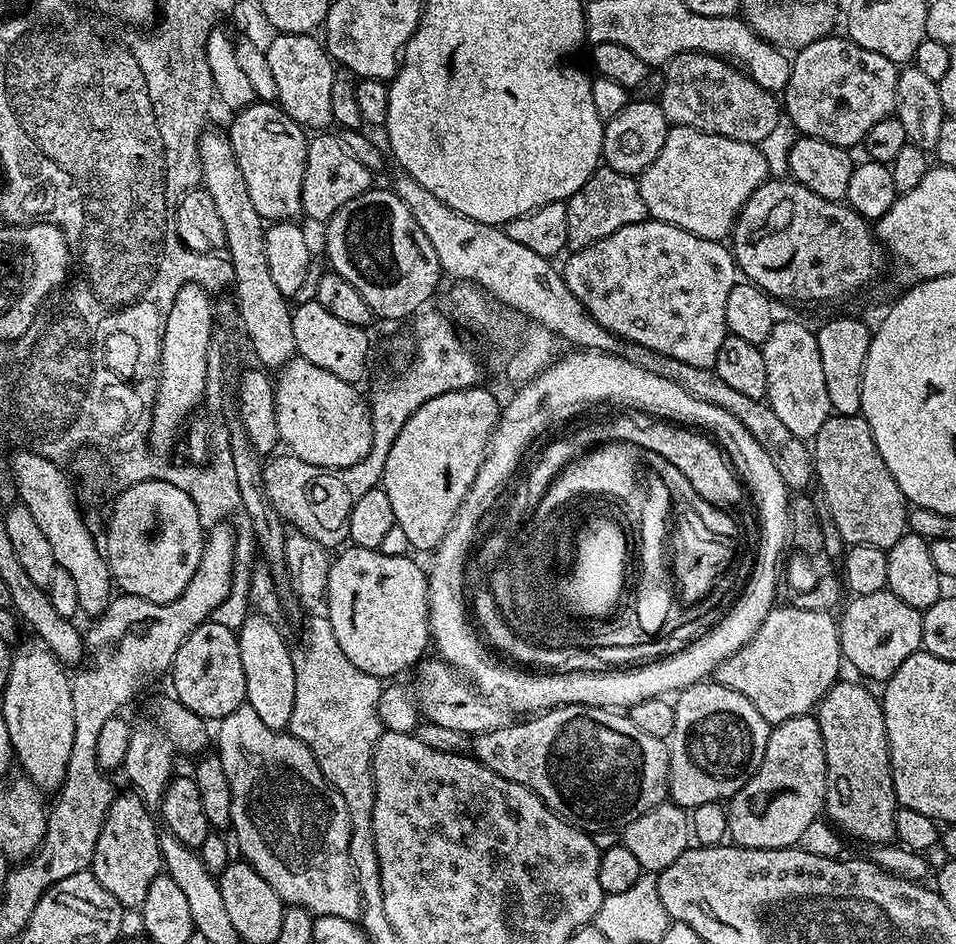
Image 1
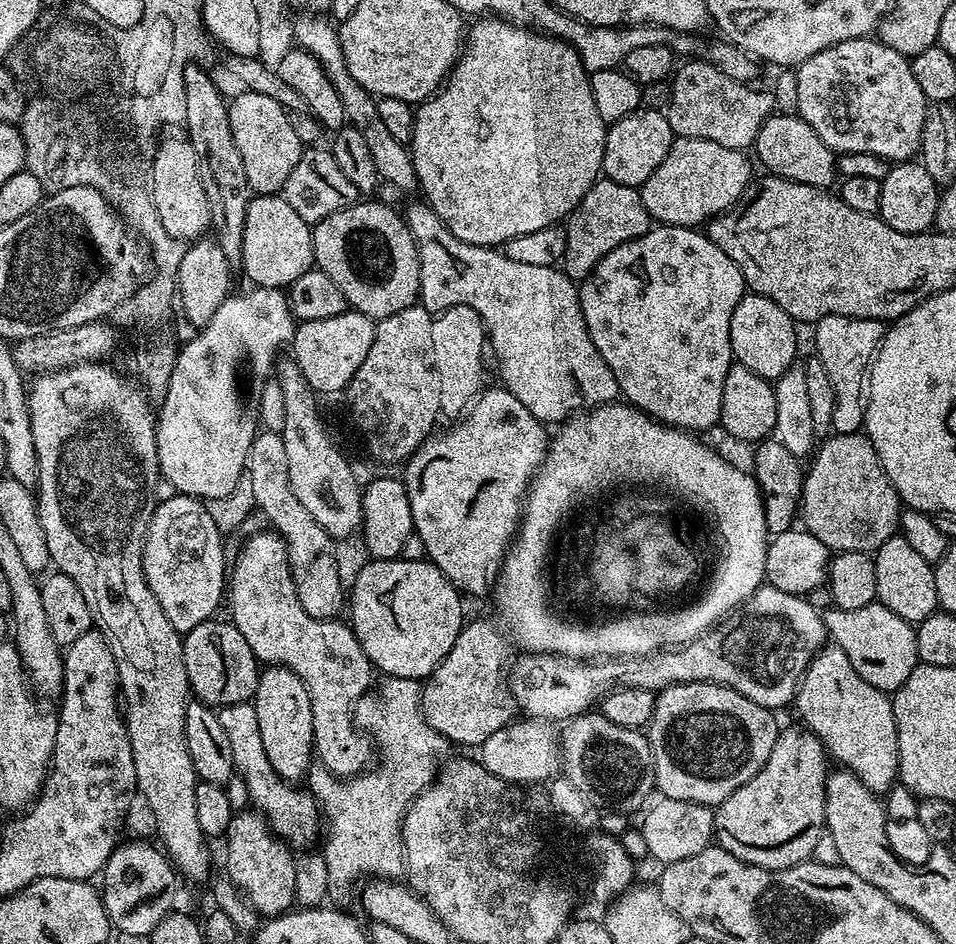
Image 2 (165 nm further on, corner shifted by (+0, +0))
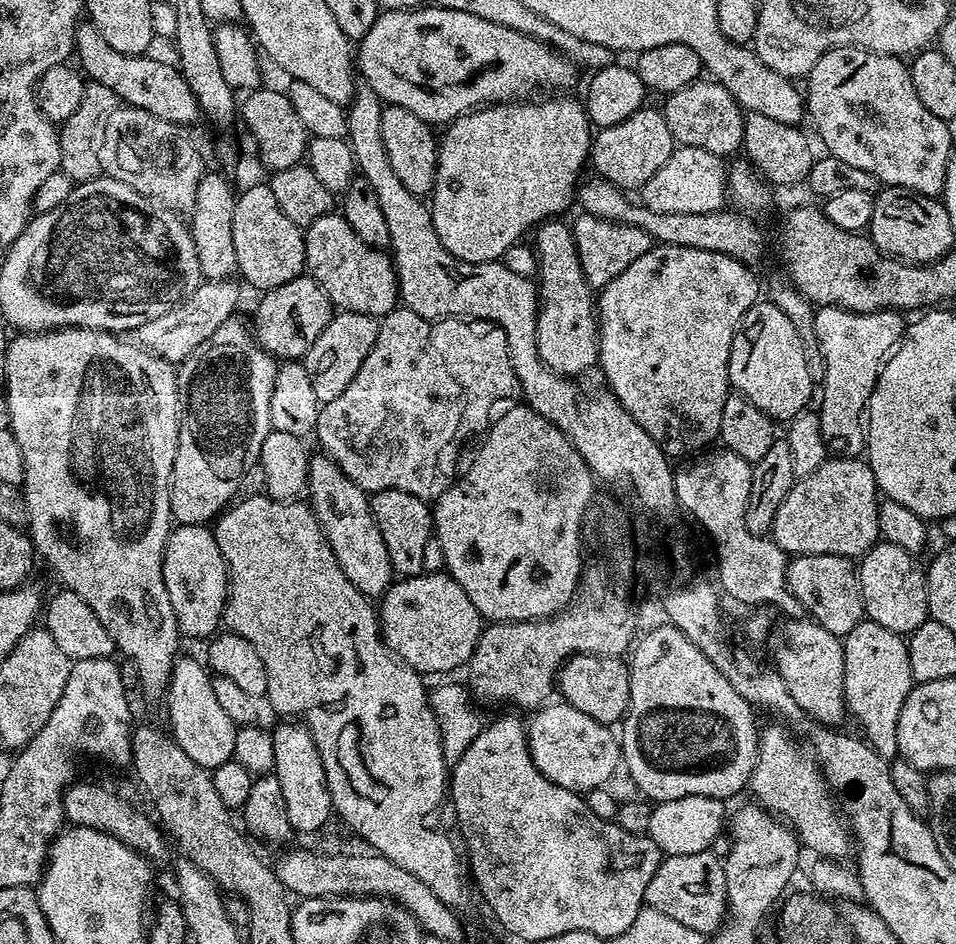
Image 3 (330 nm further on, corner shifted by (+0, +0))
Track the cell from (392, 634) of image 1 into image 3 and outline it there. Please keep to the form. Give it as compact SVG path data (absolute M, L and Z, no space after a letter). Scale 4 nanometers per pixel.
M429 572L419 576L405 576L391 583L378 604L380 634L384 643L396 657L421 674L442 672L451 674L455 668L462 669L469 663L478 646L482 631L480 611L470 602L466 590L458 586L453 576L444 572Z

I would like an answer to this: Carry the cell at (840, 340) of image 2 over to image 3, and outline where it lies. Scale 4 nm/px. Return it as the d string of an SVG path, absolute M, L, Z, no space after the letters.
M816 308L814 330L824 359L824 393L818 415L822 438L833 457L859 457L866 448L866 409L886 357L904 336L906 320L895 310L847 312L845 308Z

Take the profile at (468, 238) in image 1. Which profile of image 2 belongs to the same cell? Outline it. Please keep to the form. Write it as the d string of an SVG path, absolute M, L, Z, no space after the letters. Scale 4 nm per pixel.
M304 14L308 16L295 17L292 25L295 43L304 51L309 52L314 58L318 58L318 62L322 66L322 70L326 70L326 78L330 78L330 82L334 90L338 92L338 98L342 98L342 110L344 111L344 119L351 127L358 130L358 134L362 134L366 146L370 149L370 158L374 158L374 166L376 167L377 177L381 181L389 180L394 187L400 192L416 192L418 185L416 182L416 171L412 165L411 151L402 142L398 142L398 138L390 135L390 129L382 123L382 118L378 115L378 106L376 105L377 97L372 96L362 86L358 86L358 82L354 82L354 78L350 78L350 70L346 70L346 58L342 54L342 46L340 45L340 33L337 25L331 19L325 18L320 14Z

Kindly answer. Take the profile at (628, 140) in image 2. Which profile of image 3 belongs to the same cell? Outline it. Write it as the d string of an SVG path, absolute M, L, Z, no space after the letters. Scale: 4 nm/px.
M645 106L634 114L630 114L630 118L626 118L626 122L618 122L618 126L601 128L593 135L590 164L591 167L596 167L595 175L608 180L614 186L625 190L633 190L632 188L640 190L643 189L646 182L650 182L650 178L654 178L654 174L658 174L658 170L662 170L666 158L670 158L673 147L674 141L670 134L670 126L666 126L663 111Z

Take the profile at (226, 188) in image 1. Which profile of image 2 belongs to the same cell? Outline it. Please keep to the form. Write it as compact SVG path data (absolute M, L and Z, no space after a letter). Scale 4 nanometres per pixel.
M291 358L281 359L274 368L274 380L279 384L284 401L286 402L286 422L284 431L281 433L286 455L288 457L288 468L290 482L294 494L296 494L302 506L308 510L324 530L337 540L343 540L355 531L356 533L363 525L363 515L361 512L361 500L363 498L360 482L357 482L356 476L346 460L345 456L338 450L333 440L328 436L324 429L324 424L320 421L320 412L316 409L315 395L310 394L310 389L302 370L298 370L295 360Z

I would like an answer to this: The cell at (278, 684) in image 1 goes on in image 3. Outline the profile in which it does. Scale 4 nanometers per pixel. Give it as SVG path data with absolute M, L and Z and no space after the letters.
M280 722L277 728L271 729L272 737L274 738L274 774L278 778L279 784L282 786L282 799L286 801L286 818L290 822L290 826L297 833L300 832L316 832L328 819L333 819L334 809L332 807L332 795L328 789L328 783L326 782L326 770L322 766L322 754L318 750L318 746L314 742L311 732L308 731L307 727L300 722Z

